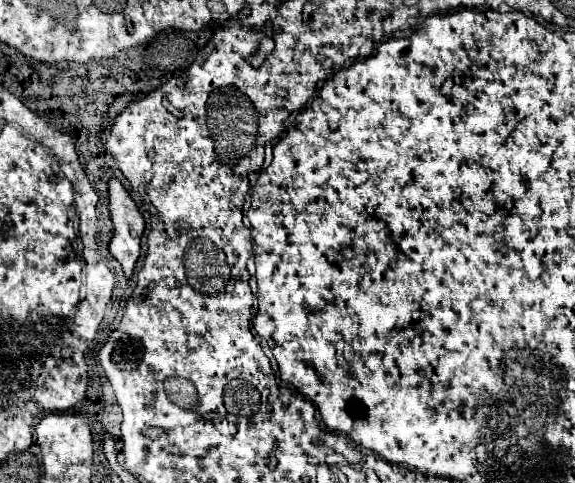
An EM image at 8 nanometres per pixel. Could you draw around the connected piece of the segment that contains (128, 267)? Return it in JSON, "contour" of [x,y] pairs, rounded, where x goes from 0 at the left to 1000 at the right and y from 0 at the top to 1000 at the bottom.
{"contour":[[[193,371],[190,379],[190,437],[197,458],[197,491],[190,503],[190,520],[210,545],[217,573],[228,573],[245,516],[242,503],[252,474],[252,458],[235,416],[224,408],[217,387],[203,371]]]}

